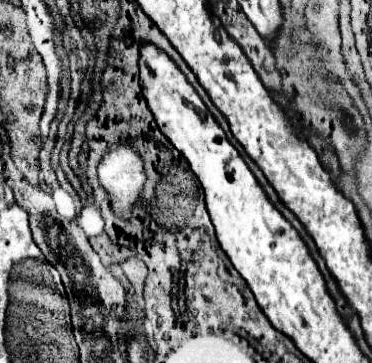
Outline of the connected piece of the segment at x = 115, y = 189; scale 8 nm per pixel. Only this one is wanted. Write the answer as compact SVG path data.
M125 139L115 149L107 151L101 157L101 161L97 165L97 175L99 175L101 187L105 189L105 193L109 197L113 213L123 221L131 221L133 209L137 207L137 203L141 199L143 185L145 185L145 179L147 179L145 177L145 159L143 159L143 155L135 149L135 145L129 139Z

